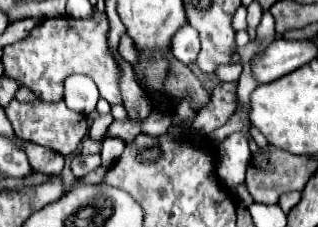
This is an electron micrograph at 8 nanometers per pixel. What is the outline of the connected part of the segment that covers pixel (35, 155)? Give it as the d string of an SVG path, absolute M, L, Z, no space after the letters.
M19 142L25 152L27 152L27 158L29 158L29 164L35 172L41 172L41 174L61 174L63 170L63 164L65 164L65 158L51 150L51 148L45 148L45 146L39 146L39 144L33 144L33 142Z

